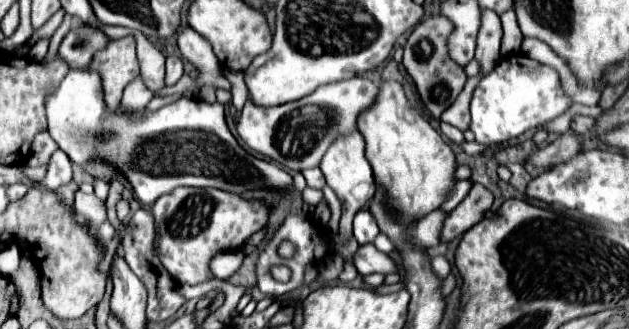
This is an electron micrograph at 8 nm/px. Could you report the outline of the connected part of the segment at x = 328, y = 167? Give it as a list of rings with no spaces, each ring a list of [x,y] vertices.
[[[353,132],[349,136],[337,138],[329,146],[329,150],[325,152],[325,156],[321,160],[321,172],[323,172],[325,180],[327,180],[327,186],[333,188],[333,192],[337,194],[337,198],[343,204],[343,216],[341,216],[341,222],[339,222],[339,232],[335,236],[335,242],[337,244],[333,244],[335,252],[339,252],[337,248],[339,246],[345,246],[345,242],[351,238],[351,222],[353,222],[353,216],[375,194],[375,178],[373,178],[371,164],[365,158],[365,142],[363,142],[363,136],[359,132]]]

